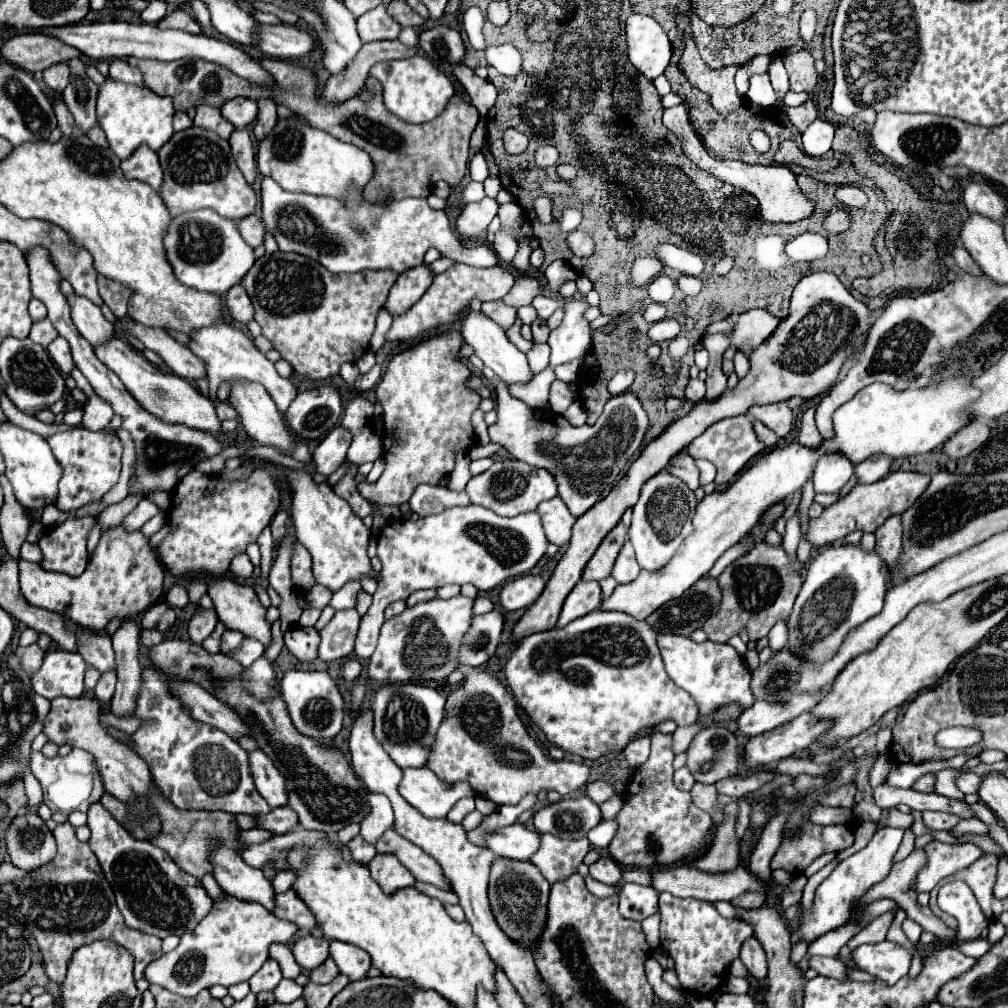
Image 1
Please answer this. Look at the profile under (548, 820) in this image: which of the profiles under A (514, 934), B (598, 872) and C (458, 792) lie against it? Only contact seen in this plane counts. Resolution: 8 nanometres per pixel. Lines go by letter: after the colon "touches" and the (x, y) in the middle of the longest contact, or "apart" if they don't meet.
A: apart
B: apart
C: apart

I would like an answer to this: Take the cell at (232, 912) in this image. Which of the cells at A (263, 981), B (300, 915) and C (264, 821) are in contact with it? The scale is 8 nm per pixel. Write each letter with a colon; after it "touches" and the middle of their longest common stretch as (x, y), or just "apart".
A: touches (259, 968)
B: touches (287, 921)
C: apart

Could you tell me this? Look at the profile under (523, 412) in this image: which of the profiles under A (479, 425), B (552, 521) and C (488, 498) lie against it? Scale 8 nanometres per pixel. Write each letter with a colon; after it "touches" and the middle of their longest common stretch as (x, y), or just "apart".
A: touches (488, 434)
B: touches (567, 507)
C: touches (538, 467)

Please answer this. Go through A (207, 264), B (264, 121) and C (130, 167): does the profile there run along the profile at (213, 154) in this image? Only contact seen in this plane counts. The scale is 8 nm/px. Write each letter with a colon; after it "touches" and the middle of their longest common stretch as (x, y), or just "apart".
A: touches (205, 208)
B: apart
C: touches (161, 169)

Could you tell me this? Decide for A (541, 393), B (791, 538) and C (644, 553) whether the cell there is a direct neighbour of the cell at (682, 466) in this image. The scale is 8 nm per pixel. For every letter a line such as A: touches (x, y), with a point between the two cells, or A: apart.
A: apart
B: apart
C: touches (681, 479)

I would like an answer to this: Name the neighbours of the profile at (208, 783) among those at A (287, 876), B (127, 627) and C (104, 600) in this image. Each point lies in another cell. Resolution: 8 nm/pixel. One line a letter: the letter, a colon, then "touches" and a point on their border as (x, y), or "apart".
A: apart
B: touches (139, 692)
C: apart

